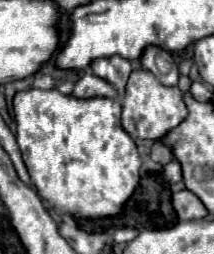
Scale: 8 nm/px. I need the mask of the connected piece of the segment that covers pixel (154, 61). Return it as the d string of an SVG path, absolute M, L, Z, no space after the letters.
M149 45L143 49L139 65L151 71L163 85L177 85L179 81L179 67L173 55L157 45Z

